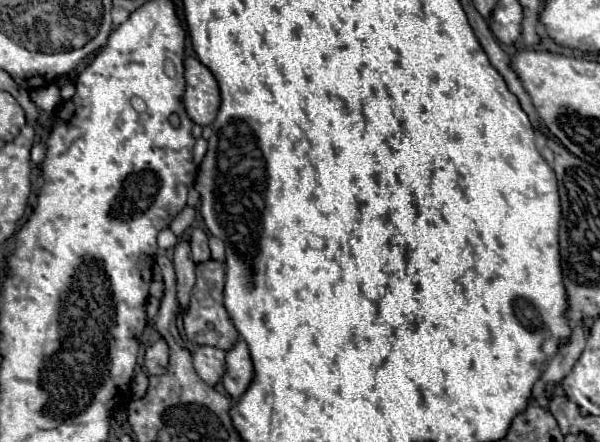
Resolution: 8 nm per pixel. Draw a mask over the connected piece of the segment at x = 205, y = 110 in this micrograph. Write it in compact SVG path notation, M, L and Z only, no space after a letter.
M189 56L185 58L185 80L187 88L183 104L189 118L201 126L211 124L221 104L221 94L215 76L195 56Z

